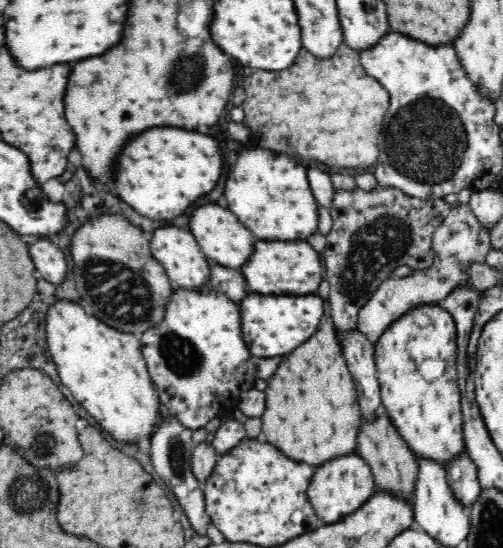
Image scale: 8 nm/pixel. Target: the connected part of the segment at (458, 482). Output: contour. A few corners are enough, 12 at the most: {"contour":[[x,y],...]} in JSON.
{"contour":[[466,452],[444,467],[454,499],[469,511],[482,492]]}

